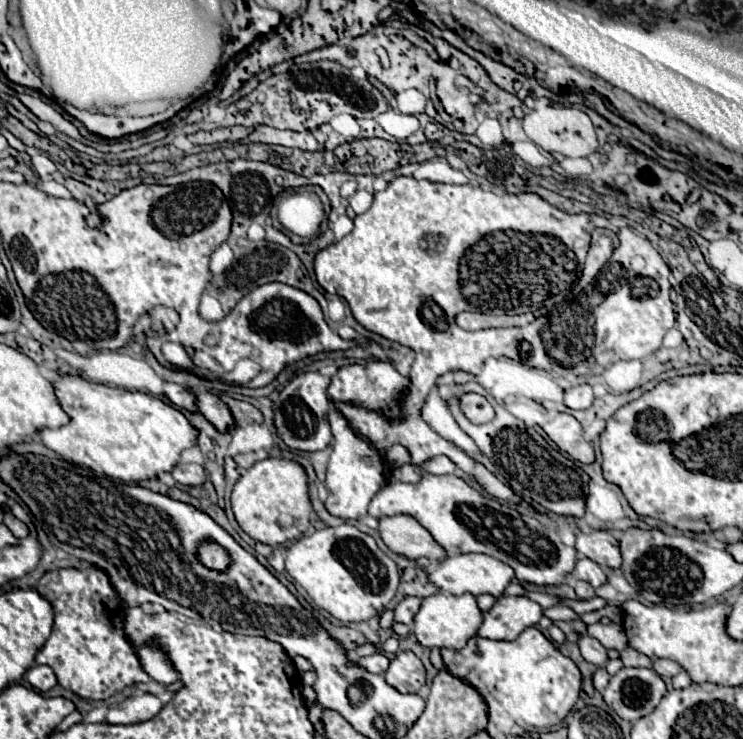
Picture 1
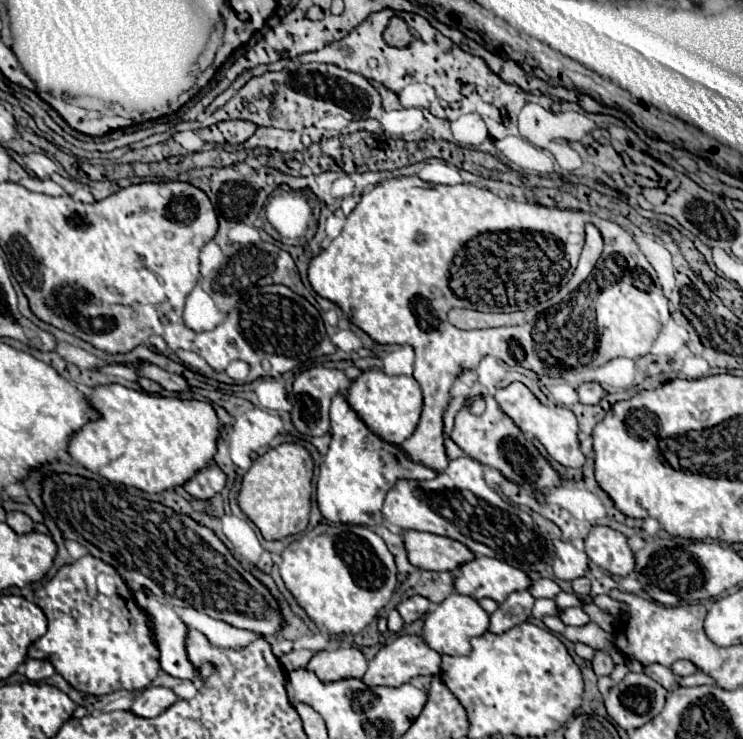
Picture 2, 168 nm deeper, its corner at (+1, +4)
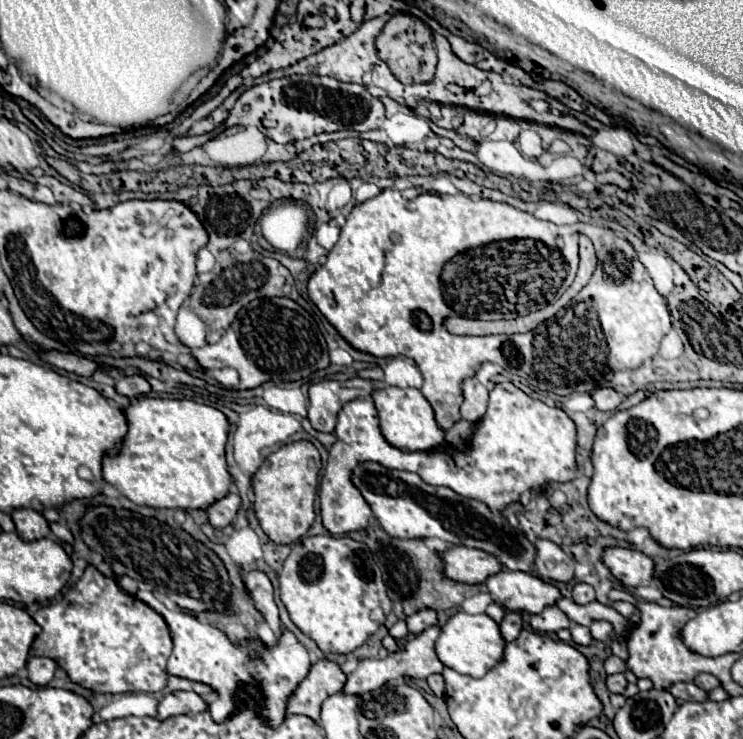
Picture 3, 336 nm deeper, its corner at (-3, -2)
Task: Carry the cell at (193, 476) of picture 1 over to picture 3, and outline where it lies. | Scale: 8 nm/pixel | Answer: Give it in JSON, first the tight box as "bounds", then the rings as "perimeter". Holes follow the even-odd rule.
{"bounds":[206,490,240,528],"perimeter":[[[230,490],[228,496],[224,496],[224,500],[216,500],[216,504],[210,504],[206,508],[208,522],[216,528],[224,528],[224,526],[232,524],[238,506],[240,506],[240,496],[236,490]]]}

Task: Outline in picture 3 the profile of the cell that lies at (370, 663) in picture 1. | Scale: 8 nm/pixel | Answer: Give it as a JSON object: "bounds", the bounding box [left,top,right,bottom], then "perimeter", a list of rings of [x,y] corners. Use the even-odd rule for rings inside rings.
{"bounds":[288,658,348,722],"perimeter":[[[328,658],[318,660],[316,664],[312,664],[298,690],[292,694],[288,702],[288,714],[302,714],[318,722],[322,702],[326,700],[326,696],[342,692],[346,678],[348,674],[338,666],[338,662]]]}

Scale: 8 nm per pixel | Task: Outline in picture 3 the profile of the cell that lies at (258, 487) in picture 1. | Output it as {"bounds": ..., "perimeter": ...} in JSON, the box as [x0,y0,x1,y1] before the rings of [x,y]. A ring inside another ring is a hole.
{"bounds":[254,440,320,544],"perimeter":[[[300,440],[272,452],[254,474],[254,514],[274,544],[294,544],[312,526],[320,466],[320,452],[314,444]]]}

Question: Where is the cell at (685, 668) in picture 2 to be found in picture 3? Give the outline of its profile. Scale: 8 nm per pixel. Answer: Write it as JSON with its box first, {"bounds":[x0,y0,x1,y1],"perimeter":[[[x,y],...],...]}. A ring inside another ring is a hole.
{"bounds":[694,674,720,690],"perimeter":[[[698,674],[698,676],[694,678],[694,684],[696,684],[698,688],[702,688],[702,690],[712,690],[712,688],[720,686],[718,678],[714,678],[712,674]]]}

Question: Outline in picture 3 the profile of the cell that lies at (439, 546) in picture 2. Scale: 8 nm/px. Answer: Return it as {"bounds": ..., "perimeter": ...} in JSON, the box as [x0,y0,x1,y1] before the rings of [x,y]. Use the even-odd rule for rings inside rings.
{"bounds":[440,546,504,584],"perimeter":[[[466,546],[446,548],[440,558],[444,560],[444,576],[466,584],[482,584],[490,574],[504,568],[492,554]]]}

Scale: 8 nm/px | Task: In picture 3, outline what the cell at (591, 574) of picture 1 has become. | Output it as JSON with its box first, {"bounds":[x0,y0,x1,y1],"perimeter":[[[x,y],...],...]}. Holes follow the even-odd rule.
{"bounds":[536,540,576,582],"perimeter":[[[538,540],[536,548],[538,548],[536,566],[540,578],[554,582],[570,582],[574,578],[576,562],[572,554],[564,552],[558,544],[552,544],[550,540]]]}

